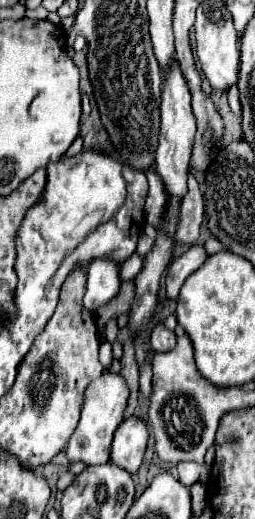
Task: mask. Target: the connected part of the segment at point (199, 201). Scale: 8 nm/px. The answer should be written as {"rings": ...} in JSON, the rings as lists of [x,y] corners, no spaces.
{"rings":[[[189,174],[189,192],[183,196],[181,202],[181,220],[177,226],[177,242],[179,244],[193,244],[199,238],[201,224],[205,218],[205,204],[199,190],[199,184],[193,174]]]}

